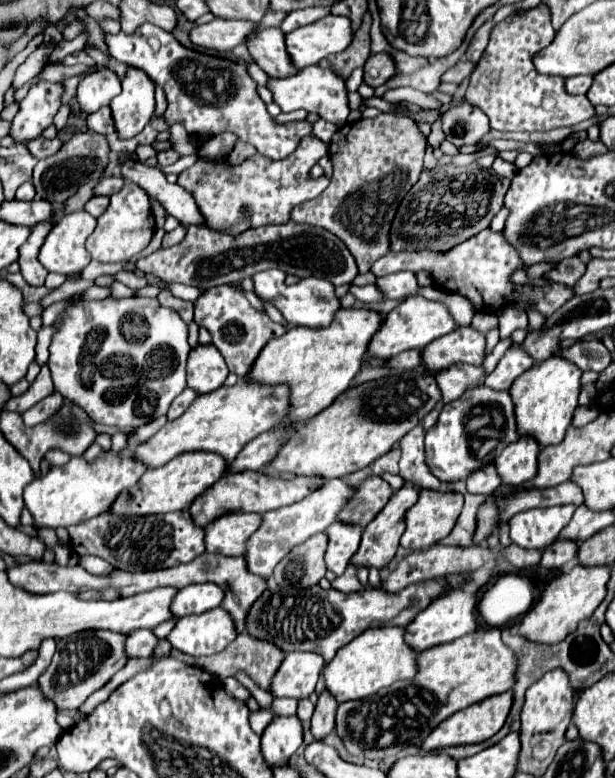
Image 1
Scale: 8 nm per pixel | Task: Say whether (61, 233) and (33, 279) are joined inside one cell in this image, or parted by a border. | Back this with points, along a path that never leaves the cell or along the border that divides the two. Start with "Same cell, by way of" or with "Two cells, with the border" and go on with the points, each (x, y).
Two cells, with the border (48, 272), (41, 265), (38, 254), (52, 226)

